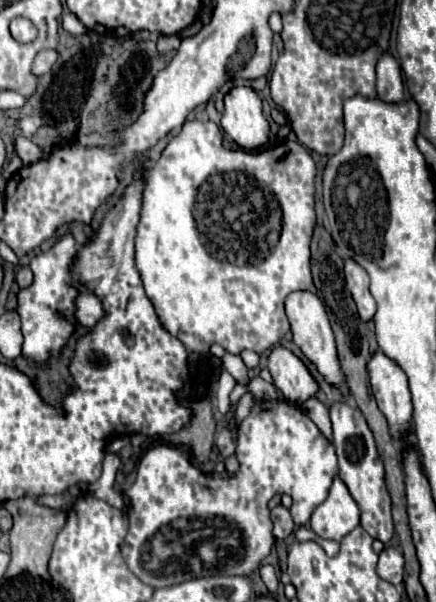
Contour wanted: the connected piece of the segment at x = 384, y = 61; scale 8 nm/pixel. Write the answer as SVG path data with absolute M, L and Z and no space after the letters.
M386 53L376 65L378 75L378 99L384 103L402 103L404 101L404 81L398 61Z

